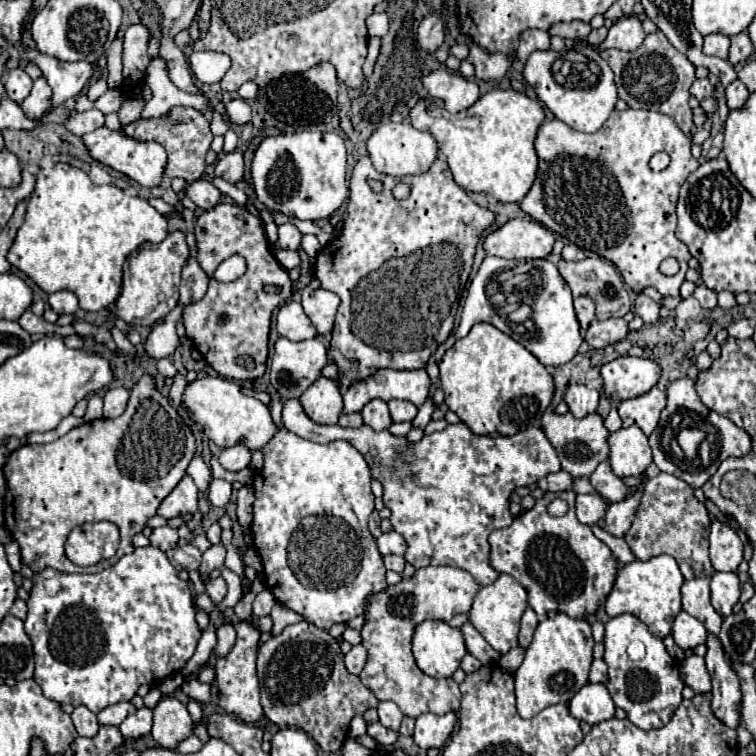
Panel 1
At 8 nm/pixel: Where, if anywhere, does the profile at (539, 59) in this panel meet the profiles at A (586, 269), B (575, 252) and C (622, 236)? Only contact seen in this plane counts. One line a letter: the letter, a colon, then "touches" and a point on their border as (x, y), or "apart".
A: apart
B: apart
C: touches (582, 130)

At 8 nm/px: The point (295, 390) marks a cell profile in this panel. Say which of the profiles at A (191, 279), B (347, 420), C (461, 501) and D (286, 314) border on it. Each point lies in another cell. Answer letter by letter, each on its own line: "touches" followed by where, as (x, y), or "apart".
A: apart
B: apart
C: touches (291, 397)
D: touches (297, 341)

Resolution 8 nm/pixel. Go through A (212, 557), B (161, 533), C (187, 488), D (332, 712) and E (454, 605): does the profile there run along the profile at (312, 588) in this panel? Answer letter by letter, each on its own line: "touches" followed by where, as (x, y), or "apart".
A: apart
B: apart
C: apart
D: touches (317, 626)
E: touches (371, 597)

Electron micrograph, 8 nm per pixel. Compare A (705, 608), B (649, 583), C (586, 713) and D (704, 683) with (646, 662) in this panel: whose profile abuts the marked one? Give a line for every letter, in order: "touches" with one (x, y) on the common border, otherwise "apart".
A: apart
B: touches (641, 622)
C: touches (610, 695)
D: touches (681, 676)

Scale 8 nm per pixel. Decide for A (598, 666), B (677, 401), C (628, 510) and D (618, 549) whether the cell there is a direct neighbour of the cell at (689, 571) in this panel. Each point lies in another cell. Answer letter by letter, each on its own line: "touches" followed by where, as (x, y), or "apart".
A: apart
B: touches (679, 478)
C: touches (635, 511)
D: touches (630, 548)

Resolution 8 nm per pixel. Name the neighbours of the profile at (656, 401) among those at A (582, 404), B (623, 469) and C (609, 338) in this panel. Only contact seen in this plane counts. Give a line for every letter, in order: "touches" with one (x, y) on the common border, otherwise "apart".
A: apart
B: touches (638, 427)
C: apart

